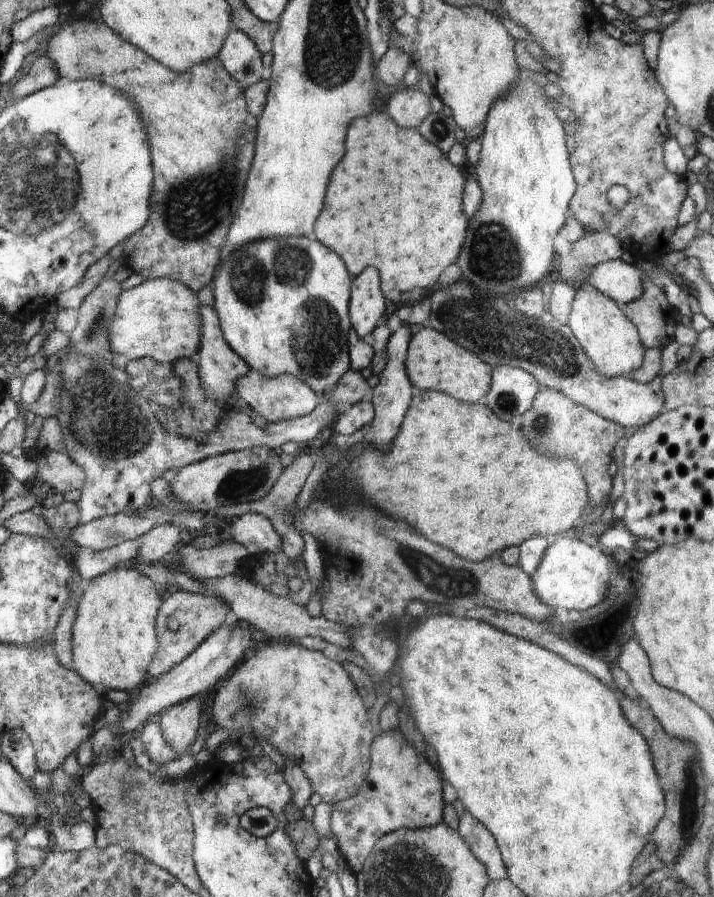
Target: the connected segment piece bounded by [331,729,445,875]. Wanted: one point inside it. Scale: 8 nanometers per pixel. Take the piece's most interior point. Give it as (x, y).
(401, 790)

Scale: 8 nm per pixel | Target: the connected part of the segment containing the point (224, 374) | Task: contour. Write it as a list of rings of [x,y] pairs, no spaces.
[[[201,305],[198,314],[200,314],[200,348],[190,356],[190,360],[198,366],[200,386],[210,394],[216,404],[223,405],[235,396],[235,380],[248,374],[251,368],[228,346],[215,309],[212,306]]]

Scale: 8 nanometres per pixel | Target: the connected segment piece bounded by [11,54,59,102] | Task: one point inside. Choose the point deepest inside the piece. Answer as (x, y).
(42, 74)

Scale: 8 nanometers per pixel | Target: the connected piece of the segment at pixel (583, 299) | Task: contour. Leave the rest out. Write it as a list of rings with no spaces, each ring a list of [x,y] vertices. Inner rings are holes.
[[[590,283],[577,285],[567,325],[580,342],[586,356],[590,358],[590,362],[606,378],[629,376],[632,370],[642,366],[646,348],[642,344],[636,326],[626,318],[614,300],[590,286]]]

